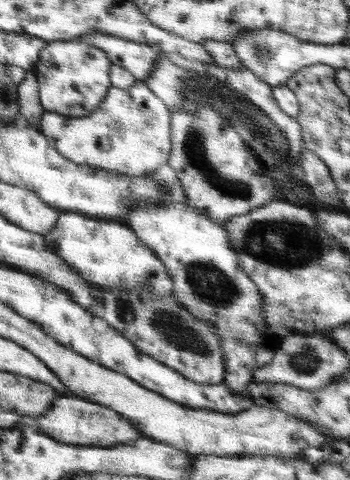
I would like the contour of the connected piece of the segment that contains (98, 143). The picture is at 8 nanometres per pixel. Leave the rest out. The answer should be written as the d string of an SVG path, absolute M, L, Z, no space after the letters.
M143 81L121 89L111 86L99 106L86 117L75 118L45 111L42 135L66 159L81 166L140 177L168 164L171 153L172 111Z

